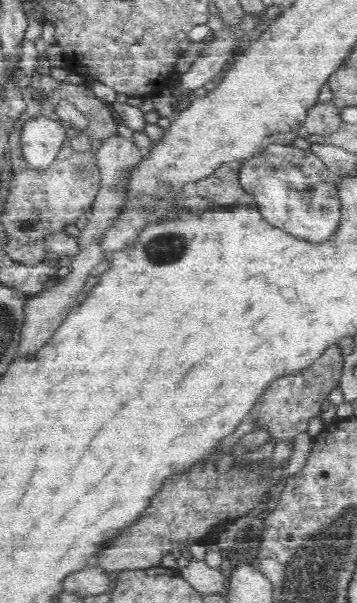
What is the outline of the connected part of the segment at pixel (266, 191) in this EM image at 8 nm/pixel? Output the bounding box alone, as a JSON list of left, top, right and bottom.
[240,143,340,244]

